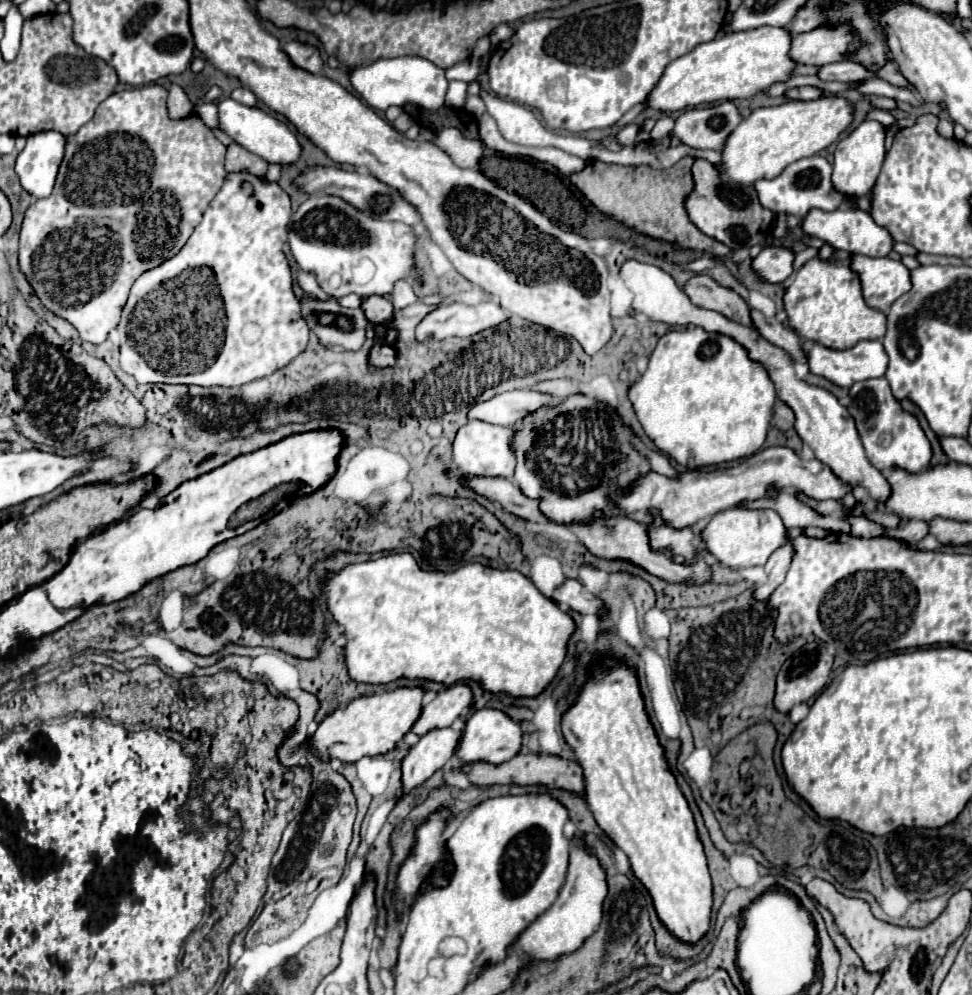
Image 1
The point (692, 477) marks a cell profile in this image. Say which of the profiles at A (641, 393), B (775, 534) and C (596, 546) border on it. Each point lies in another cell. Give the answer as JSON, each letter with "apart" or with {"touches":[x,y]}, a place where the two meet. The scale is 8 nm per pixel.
{"A":{"touches":[722,464]},"B":{"touches":[717,513]},"C":{"touches":[631,518]}}

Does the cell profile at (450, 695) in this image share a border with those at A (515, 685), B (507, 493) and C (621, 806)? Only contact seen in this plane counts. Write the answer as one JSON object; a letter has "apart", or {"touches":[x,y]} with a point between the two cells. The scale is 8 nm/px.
{"A":{"touches":[456,682]},"B":"apart","C":"apart"}

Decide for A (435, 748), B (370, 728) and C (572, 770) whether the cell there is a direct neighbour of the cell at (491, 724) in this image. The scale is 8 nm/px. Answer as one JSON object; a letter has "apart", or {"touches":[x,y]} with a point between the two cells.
{"A":{"touches":[459,742]},"B":"apart","C":{"touches":[494,763]}}

